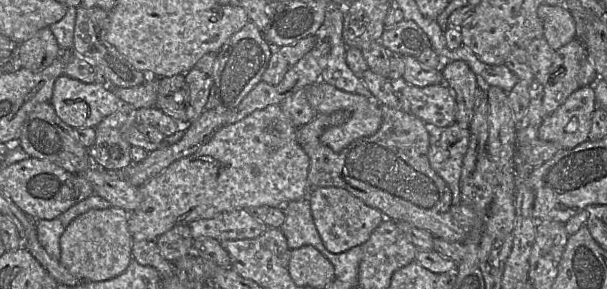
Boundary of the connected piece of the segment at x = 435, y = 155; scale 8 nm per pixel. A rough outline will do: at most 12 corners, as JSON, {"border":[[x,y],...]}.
{"border":[[431,129],[428,159],[448,185],[451,204],[461,204],[463,158],[449,158]]}

